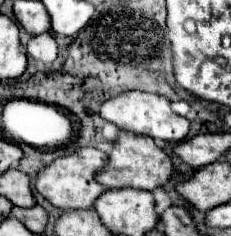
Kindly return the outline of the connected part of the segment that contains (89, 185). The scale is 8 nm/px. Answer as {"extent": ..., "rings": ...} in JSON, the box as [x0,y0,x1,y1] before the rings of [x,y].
{"extent":[35,148,105,210],"rings":[[[79,148],[67,156],[61,156],[53,160],[51,164],[43,166],[37,172],[37,182],[35,188],[37,192],[47,198],[55,208],[61,210],[77,210],[77,208],[91,208],[93,202],[99,198],[103,192],[101,184],[93,180],[95,172],[99,172],[105,166],[105,152],[97,148]]]}

